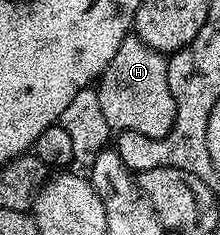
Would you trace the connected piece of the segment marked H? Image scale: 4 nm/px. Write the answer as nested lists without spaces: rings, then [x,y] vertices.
[[[135,33],[127,35],[118,45],[118,53],[114,53],[110,65],[100,74],[94,90],[113,132],[133,131],[155,139],[170,133],[176,120],[176,102],[170,93],[168,59],[165,52],[150,49]]]

